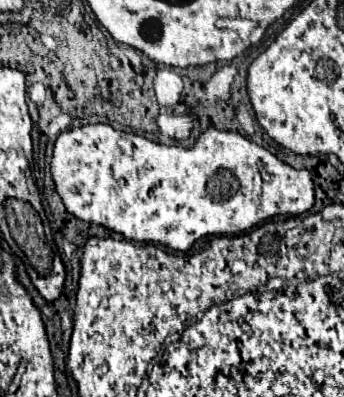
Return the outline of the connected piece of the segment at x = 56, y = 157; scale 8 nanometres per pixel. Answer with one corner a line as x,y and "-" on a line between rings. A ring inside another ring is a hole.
98,123
98,125
84,125
78,129
70,129
58,135
56,143
54,143
54,153
52,153
52,161
50,161
50,173
56,185
58,195
62,197
66,209
76,215
82,221
88,223
98,223
104,225
120,235
124,235
126,239
134,239
134,241
148,241
148,243
162,243
164,247
172,249
172,251
190,251
192,245
206,235
240,235
248,229
252,229
254,225
262,223
264,219
270,219
274,215
300,215
308,209
312,209
314,205
314,181
310,177
310,173
306,169
294,169
288,163
280,161
278,157
274,157
268,149
252,143
248,137
240,135
238,131
220,131
216,127
208,127
204,133
198,135
196,143
192,147
180,147
180,145
160,145
154,143
146,137
140,137
136,133
124,133
124,131
116,131
110,125

